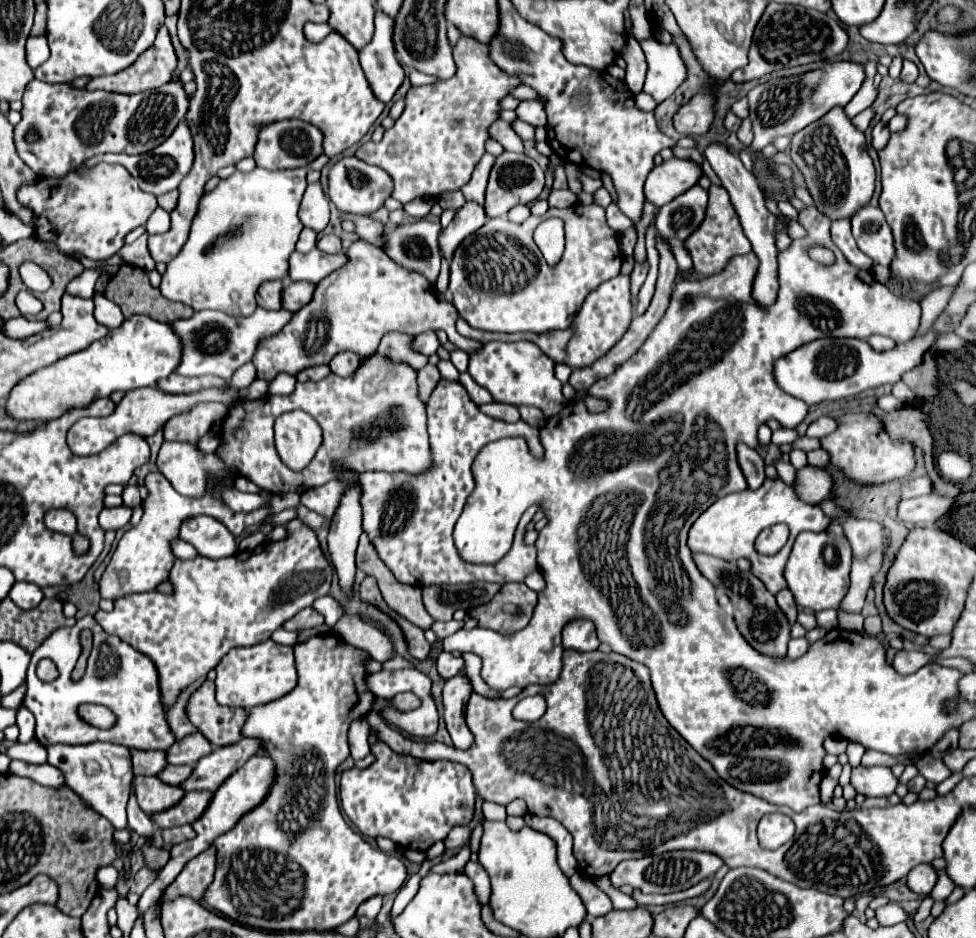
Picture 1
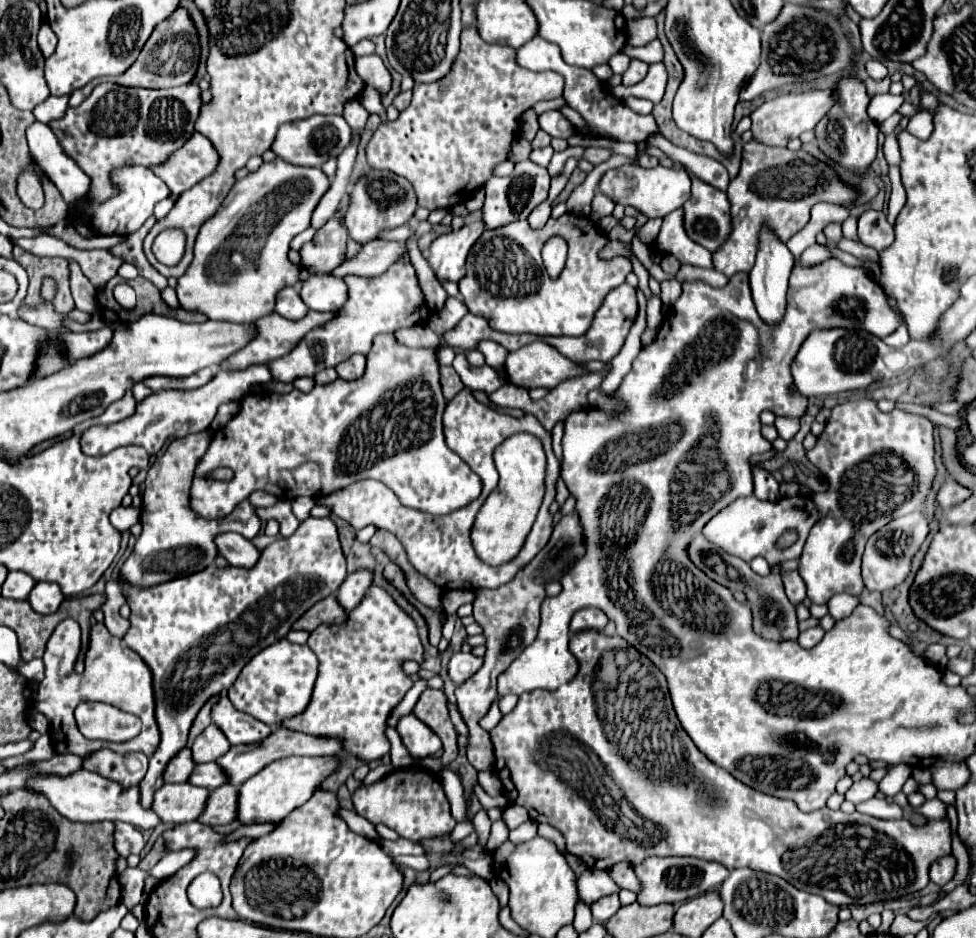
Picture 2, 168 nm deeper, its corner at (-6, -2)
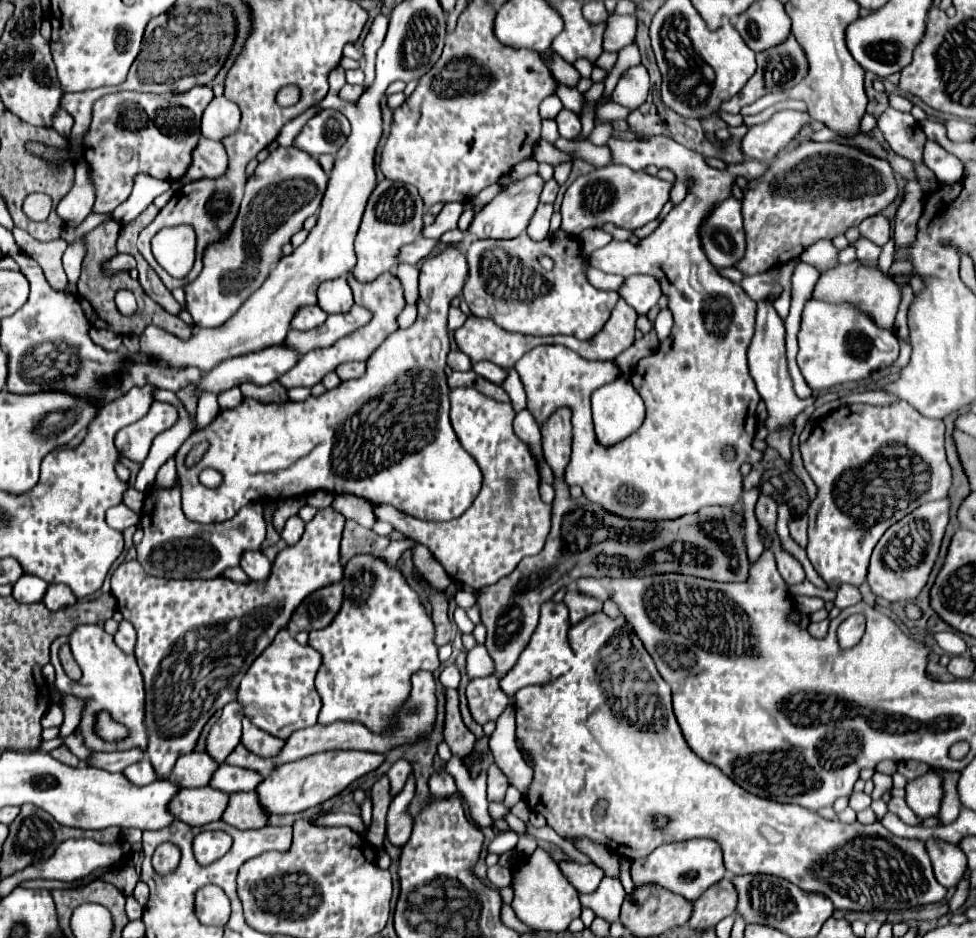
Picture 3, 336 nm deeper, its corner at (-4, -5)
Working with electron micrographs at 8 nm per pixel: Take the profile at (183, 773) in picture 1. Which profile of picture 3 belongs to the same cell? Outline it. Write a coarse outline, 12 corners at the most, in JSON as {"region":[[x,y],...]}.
{"region":[[221,763],[209,787],[223,793],[253,791],[255,771]]}

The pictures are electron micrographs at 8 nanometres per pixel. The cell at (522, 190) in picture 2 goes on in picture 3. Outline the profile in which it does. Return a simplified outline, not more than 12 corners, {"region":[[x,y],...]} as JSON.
{"region":[[503,175],[501,191],[469,225],[477,239],[523,233],[543,179]]}

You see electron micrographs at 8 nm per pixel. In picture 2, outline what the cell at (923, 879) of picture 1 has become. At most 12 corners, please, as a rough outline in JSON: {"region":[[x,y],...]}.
{"region":[[953,854],[935,860],[931,882],[945,886],[955,876]]}

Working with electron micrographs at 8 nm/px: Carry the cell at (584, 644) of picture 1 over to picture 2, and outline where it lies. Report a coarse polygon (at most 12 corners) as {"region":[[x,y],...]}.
{"region":[[581,608],[571,620],[571,634],[609,622],[599,608]]}

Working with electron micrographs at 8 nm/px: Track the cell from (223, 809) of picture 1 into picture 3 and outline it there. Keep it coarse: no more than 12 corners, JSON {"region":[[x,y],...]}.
{"region":[[327,751],[283,763],[255,789],[269,815],[301,813],[383,763]]}

